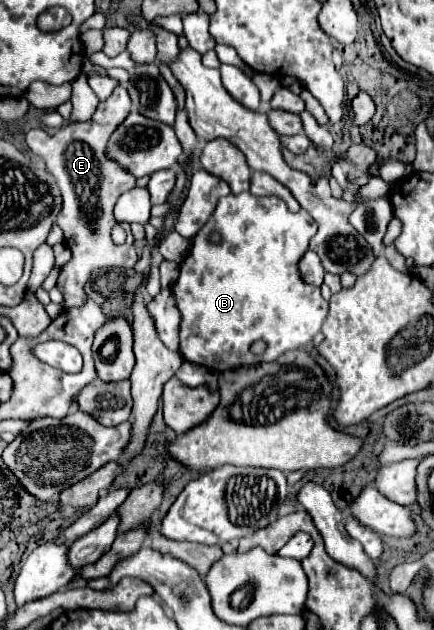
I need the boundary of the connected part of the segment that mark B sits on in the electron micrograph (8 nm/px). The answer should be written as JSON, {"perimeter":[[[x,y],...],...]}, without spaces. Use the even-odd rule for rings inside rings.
{"perimeter":[[[244,191],[222,197],[212,217],[194,235],[192,249],[180,263],[180,275],[172,285],[176,305],[182,313],[180,355],[214,373],[222,373],[244,365],[276,361],[282,353],[302,349],[308,341],[312,341],[328,317],[328,301],[322,297],[320,287],[304,283],[298,273],[298,261],[308,251],[308,243],[314,233],[316,221],[312,215],[304,209],[298,213],[288,211],[286,203],[276,195],[256,197],[250,191]],[[214,231],[222,235],[222,241],[216,245],[208,241],[208,235]],[[258,339],[268,343],[264,355],[254,355],[250,351],[250,345]]]}

